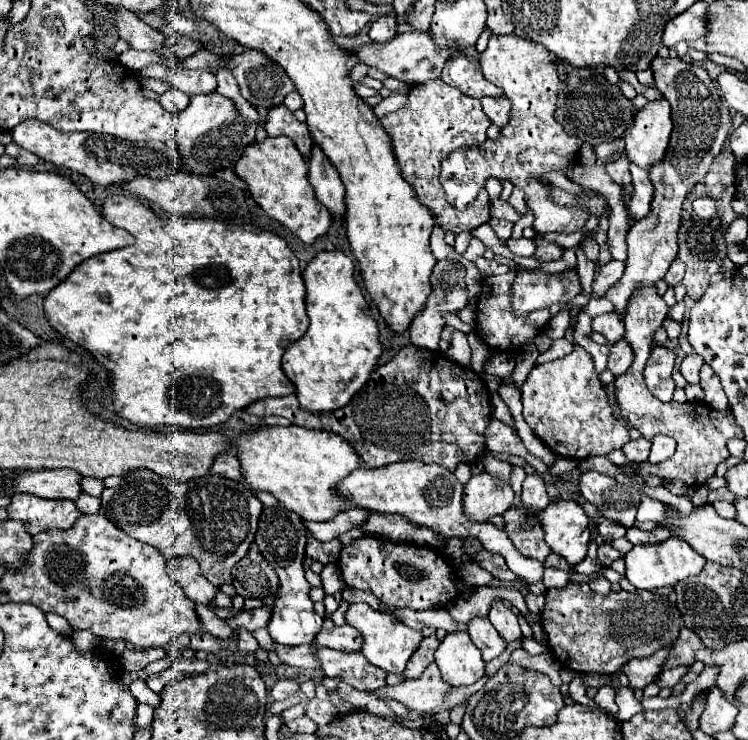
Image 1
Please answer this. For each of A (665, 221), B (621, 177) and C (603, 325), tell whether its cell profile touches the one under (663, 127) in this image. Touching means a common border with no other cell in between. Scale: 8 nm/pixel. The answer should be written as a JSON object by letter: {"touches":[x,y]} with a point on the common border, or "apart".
{"A":{"touches":[670,135]},"B":{"touches":[627,157]},"C":"apart"}

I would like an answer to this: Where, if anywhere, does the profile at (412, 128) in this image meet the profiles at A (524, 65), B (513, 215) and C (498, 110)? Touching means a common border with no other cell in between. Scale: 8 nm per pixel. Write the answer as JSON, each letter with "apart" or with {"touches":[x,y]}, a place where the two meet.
{"A":{"touches":[451,152]},"B":{"touches":[489,209]},"C":{"touches":[484,112]}}

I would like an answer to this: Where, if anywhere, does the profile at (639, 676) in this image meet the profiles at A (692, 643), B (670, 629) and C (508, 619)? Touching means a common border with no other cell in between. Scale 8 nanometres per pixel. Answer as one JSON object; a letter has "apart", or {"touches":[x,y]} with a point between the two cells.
{"A":{"touches":[667,657]},"B":{"touches":[656,651]},"C":"apart"}

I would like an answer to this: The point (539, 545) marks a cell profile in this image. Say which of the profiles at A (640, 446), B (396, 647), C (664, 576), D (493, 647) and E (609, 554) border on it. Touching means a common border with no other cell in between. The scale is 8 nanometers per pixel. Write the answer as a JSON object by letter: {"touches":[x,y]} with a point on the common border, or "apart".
{"A":"apart","B":"apart","C":"apart","D":"apart","E":"apart"}

